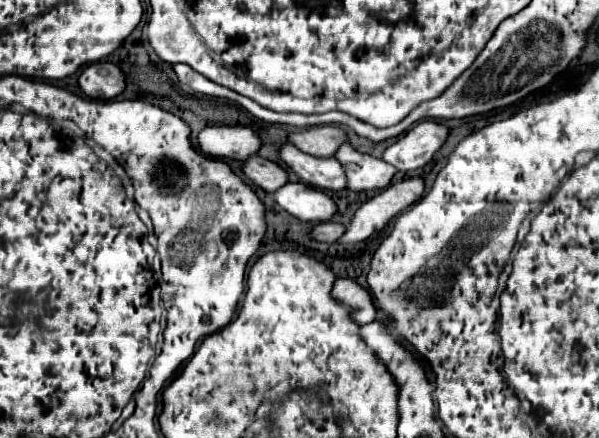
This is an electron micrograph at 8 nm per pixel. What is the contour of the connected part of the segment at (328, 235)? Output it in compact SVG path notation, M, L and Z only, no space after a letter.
M320 222L312 230L312 236L318 242L336 242L344 234L344 230L346 230L346 226L342 226L342 224L336 224L336 222Z

